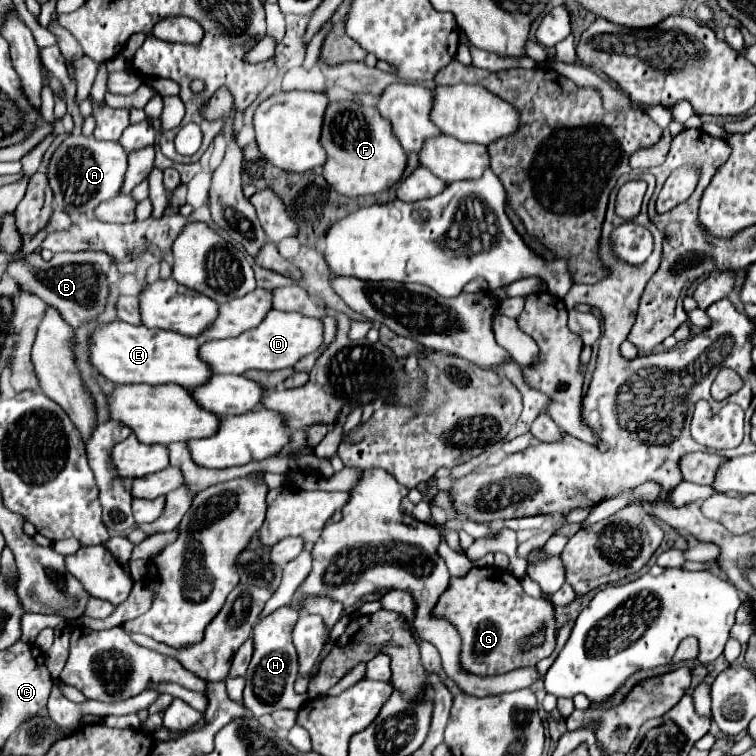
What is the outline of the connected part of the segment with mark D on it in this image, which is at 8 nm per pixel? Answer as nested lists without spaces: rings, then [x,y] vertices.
[[[271,310],[257,328],[251,328],[235,338],[211,340],[201,344],[199,356],[213,374],[245,374],[247,370],[281,370],[293,366],[299,358],[317,350],[323,342],[323,324],[317,318],[307,318],[293,312]]]

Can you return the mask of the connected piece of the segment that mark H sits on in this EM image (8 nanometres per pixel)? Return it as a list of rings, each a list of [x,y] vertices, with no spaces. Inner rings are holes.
[[[283,606],[271,612],[269,616],[261,618],[253,628],[253,658],[249,662],[247,674],[245,674],[245,692],[243,702],[253,712],[255,718],[263,714],[273,714],[275,710],[289,708],[289,710],[301,710],[305,704],[305,696],[297,694],[293,684],[297,678],[297,652],[293,646],[293,626],[299,618],[299,612],[295,608]]]

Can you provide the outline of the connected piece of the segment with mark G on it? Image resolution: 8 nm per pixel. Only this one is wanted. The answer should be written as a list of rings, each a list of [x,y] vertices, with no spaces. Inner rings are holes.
[[[493,566],[473,568],[463,578],[451,578],[449,590],[441,594],[431,614],[435,618],[447,620],[457,628],[461,636],[459,662],[463,670],[475,676],[495,676],[507,674],[521,666],[535,666],[555,648],[553,606],[541,598],[527,596],[513,574]],[[539,628],[545,628],[545,644],[531,648],[529,652],[521,652],[519,640],[531,636]]]

